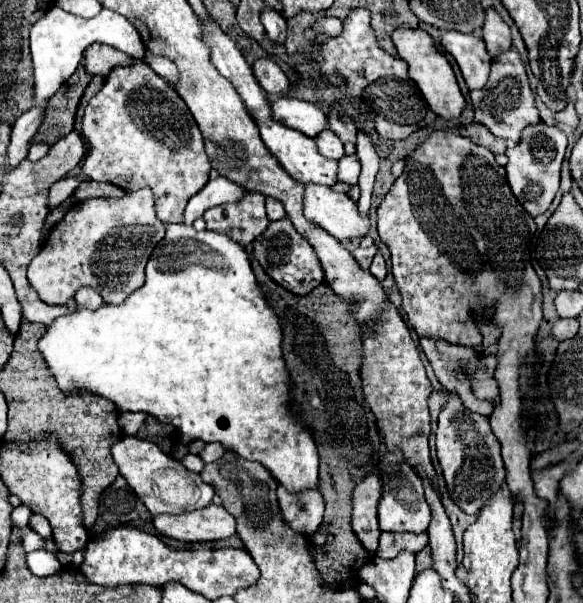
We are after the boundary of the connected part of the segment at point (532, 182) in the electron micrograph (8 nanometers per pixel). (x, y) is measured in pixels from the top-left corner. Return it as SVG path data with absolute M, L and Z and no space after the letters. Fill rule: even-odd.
M544 121L524 127L522 137L516 143L516 147L506 149L508 185L510 185L512 193L516 195L516 199L522 203L522 207L532 217L544 213L550 207L550 203L560 187L560 165L564 161L564 153L566 153L564 131L558 125L548 125Z

